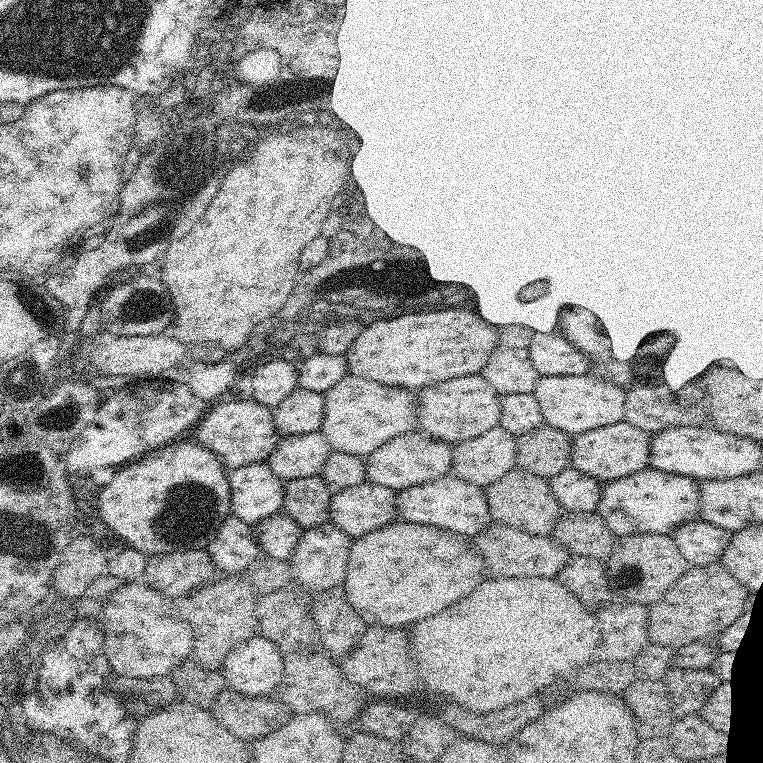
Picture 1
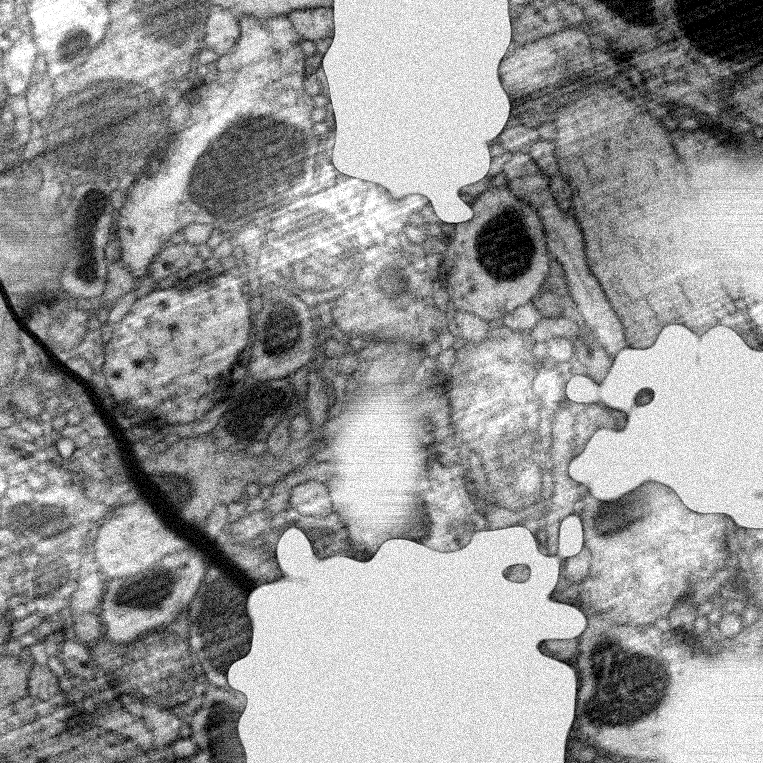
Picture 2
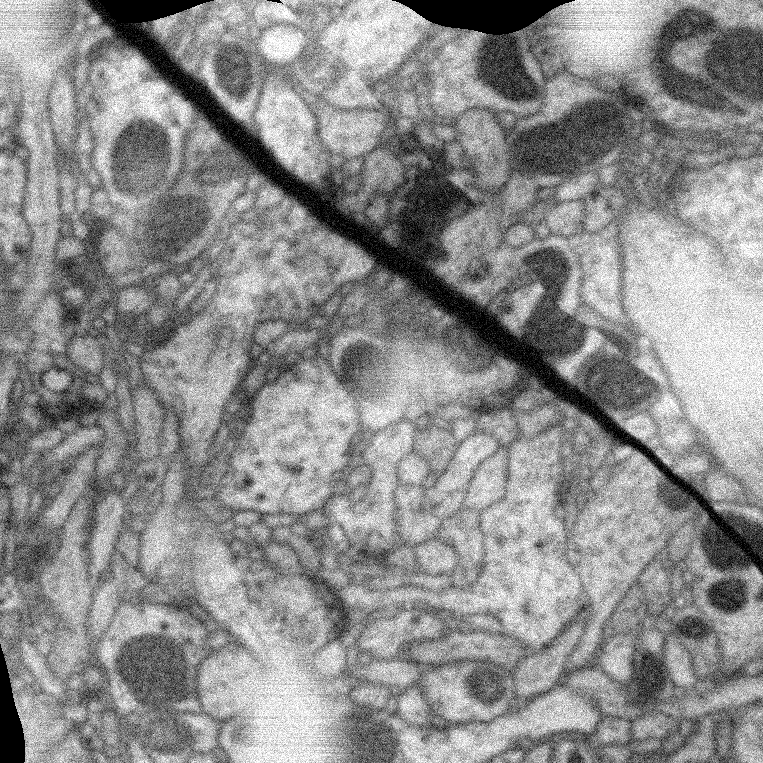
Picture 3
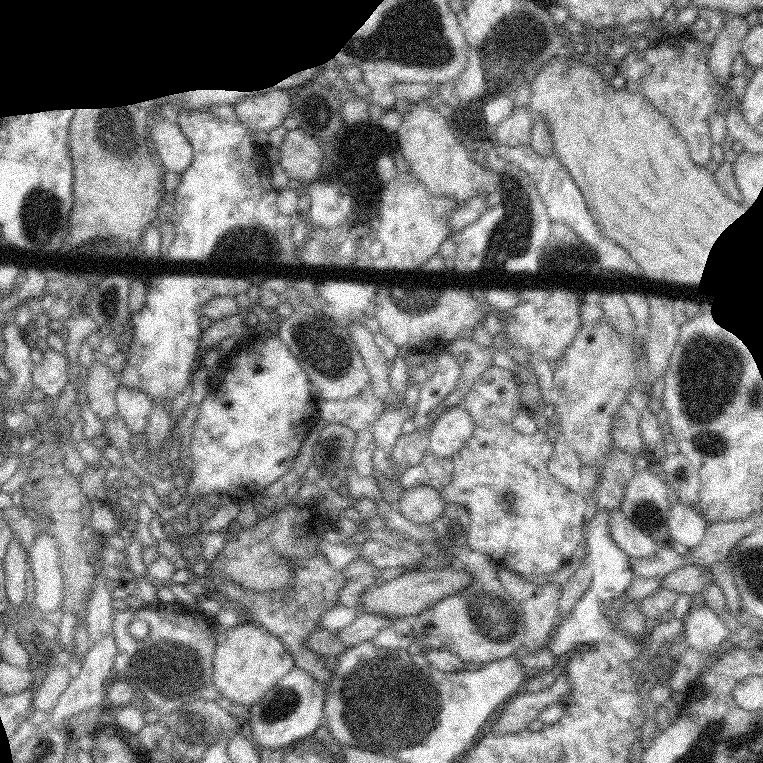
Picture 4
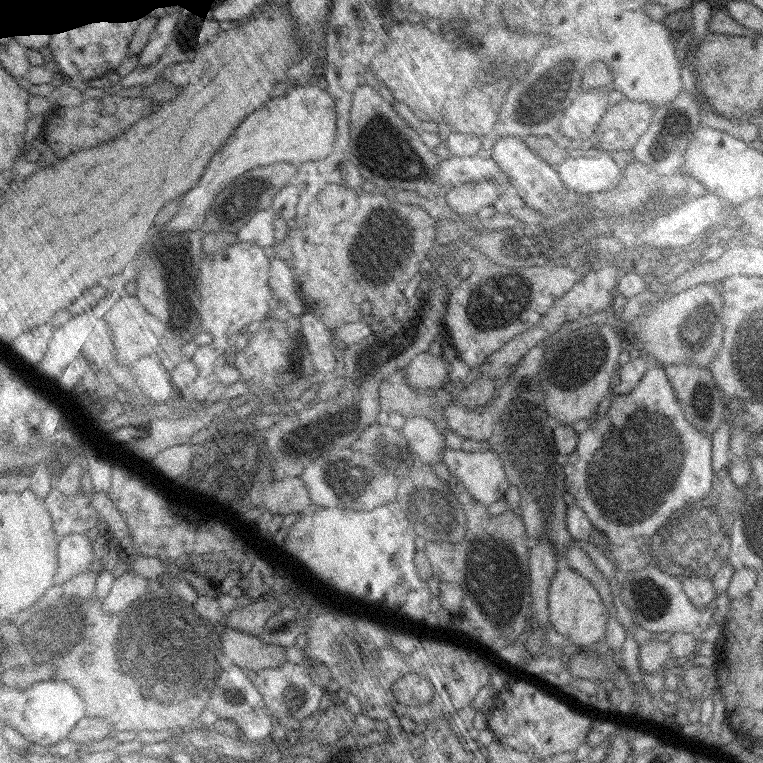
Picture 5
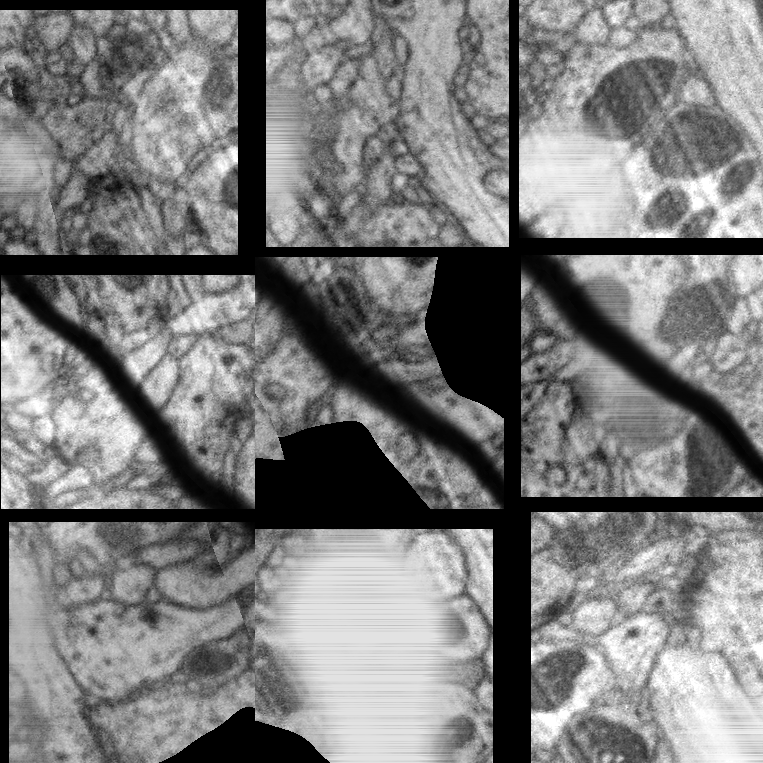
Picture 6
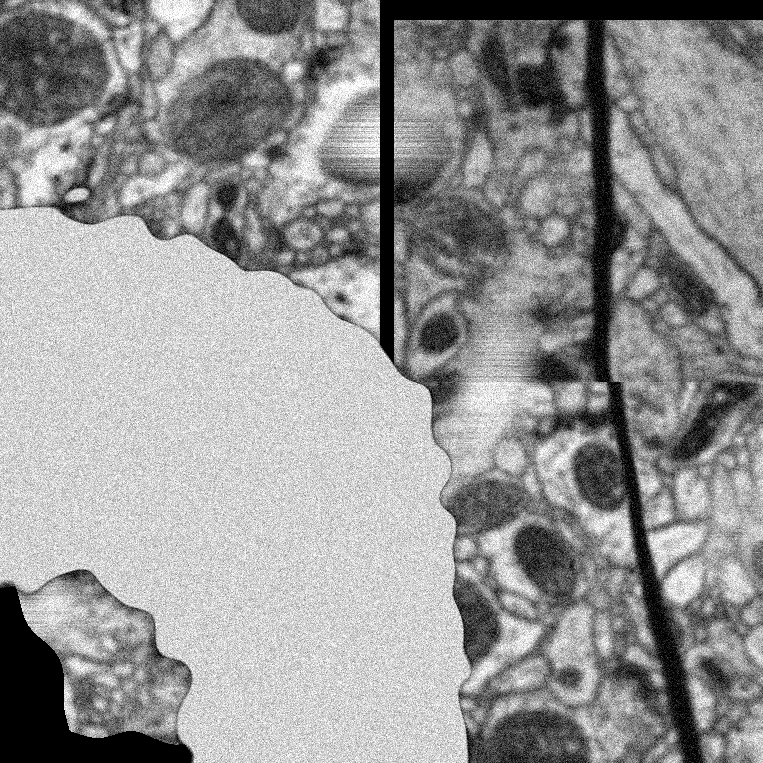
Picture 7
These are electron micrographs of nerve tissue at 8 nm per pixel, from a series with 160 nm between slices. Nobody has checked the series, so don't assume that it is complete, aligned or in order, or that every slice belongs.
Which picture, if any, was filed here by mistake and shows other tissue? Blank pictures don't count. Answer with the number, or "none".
1

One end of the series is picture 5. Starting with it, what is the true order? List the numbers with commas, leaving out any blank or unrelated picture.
5, 7, 2, 4, 3, 6

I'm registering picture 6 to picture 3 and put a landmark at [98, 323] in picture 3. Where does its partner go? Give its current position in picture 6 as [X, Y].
[608, 414]

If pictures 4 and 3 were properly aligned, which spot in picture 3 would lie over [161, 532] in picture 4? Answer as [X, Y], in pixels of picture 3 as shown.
[170, 533]

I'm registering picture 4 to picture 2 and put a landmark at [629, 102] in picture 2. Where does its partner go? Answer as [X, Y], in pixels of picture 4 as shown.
[577, 46]

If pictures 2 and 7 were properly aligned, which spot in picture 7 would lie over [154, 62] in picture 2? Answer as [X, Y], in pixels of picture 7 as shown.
[266, 40]

